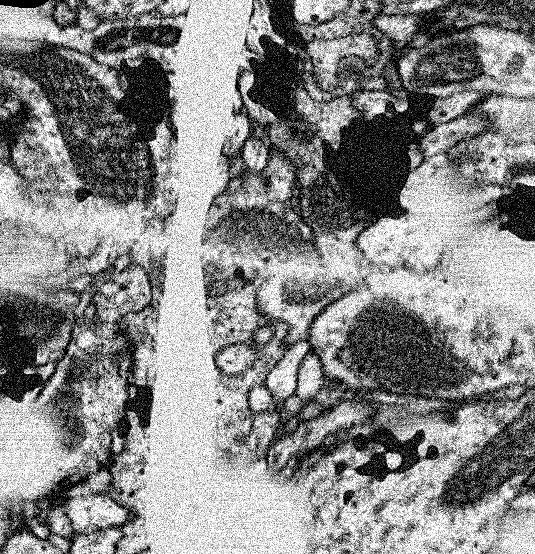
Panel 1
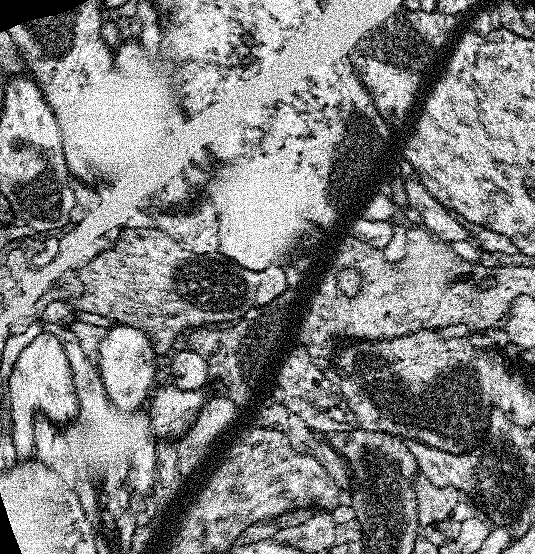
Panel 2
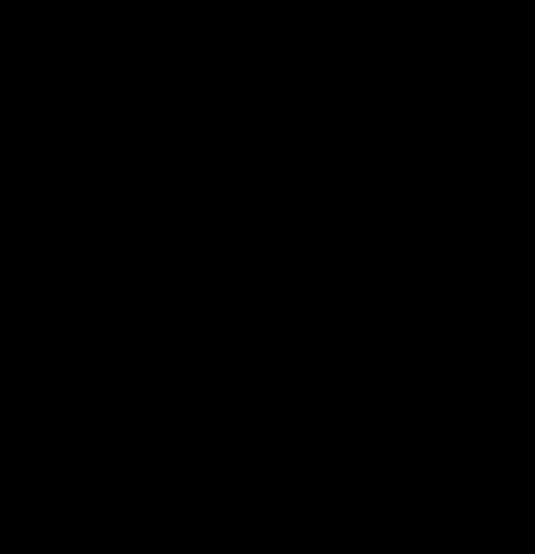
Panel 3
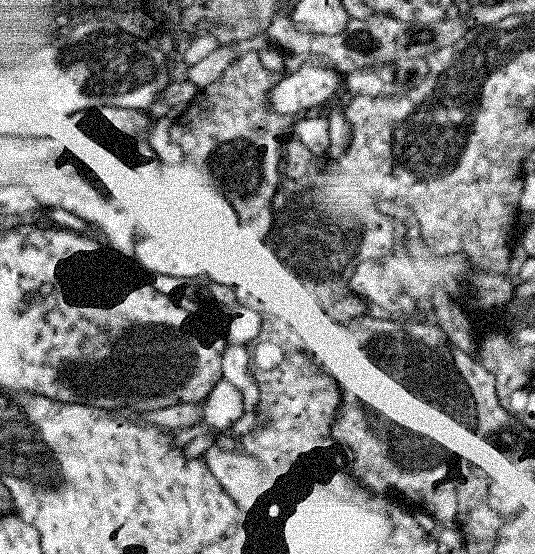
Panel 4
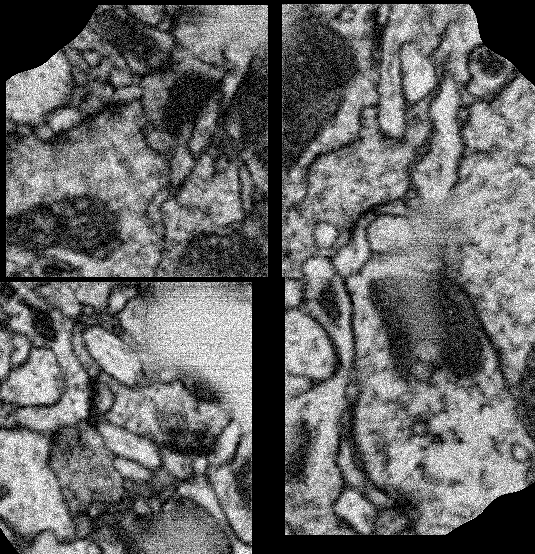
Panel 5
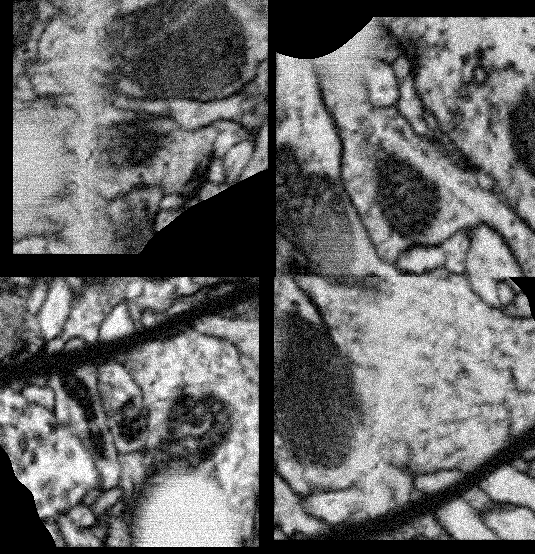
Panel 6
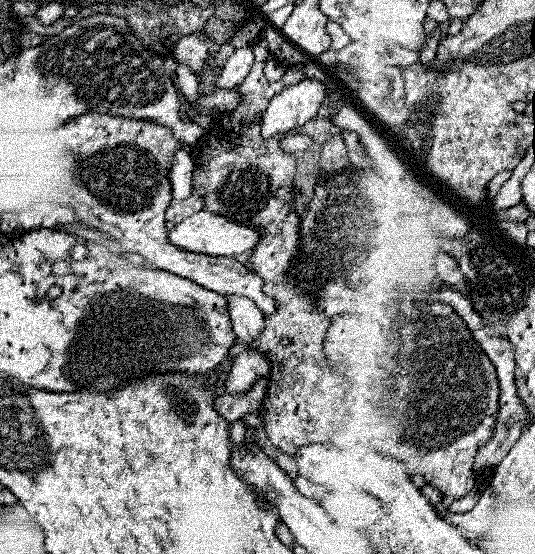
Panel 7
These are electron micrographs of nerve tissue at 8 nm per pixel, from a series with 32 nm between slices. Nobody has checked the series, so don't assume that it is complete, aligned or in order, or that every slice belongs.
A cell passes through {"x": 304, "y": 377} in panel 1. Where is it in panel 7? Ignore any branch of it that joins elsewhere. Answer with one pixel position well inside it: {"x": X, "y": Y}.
{"x": 251, "y": 365}

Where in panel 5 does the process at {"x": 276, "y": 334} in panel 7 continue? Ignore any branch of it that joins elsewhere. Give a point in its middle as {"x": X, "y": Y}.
{"x": 207, "y": 270}

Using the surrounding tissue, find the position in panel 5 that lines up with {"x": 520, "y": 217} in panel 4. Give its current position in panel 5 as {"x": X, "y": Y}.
{"x": 93, "y": 114}

